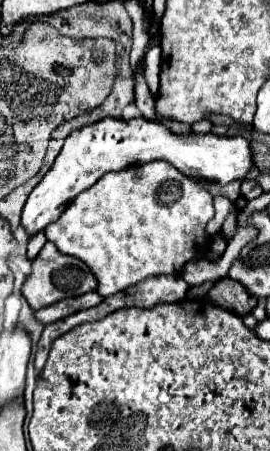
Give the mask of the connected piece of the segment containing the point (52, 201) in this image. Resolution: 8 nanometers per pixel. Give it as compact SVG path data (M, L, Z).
M144 117L138 119L102 119L88 127L74 131L56 157L52 169L42 177L42 181L30 193L24 209L22 209L22 227L28 237L42 231L50 221L56 221L60 213L74 201L74 197L86 189L90 189L104 173L122 171L136 165L146 165L150 161L168 161L180 169L190 179L216 181L226 185L236 179L244 179L246 173L254 165L254 153L242 135L236 137L220 137L214 133L208 135L174 135L162 123L148 121Z

